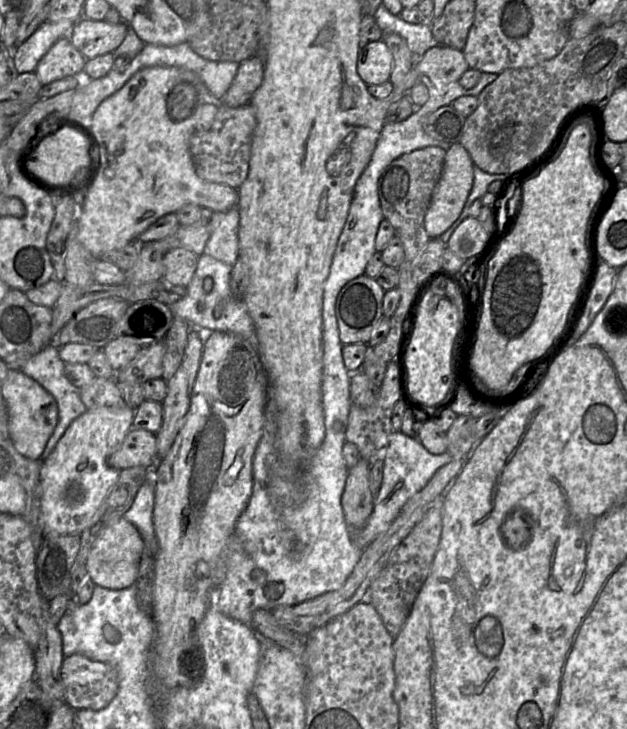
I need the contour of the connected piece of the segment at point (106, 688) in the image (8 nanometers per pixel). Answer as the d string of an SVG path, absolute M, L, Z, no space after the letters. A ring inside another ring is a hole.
M82 654L64 657L61 678L65 689L64 701L75 711L101 710L109 705L118 691L117 670L107 663L91 660Z

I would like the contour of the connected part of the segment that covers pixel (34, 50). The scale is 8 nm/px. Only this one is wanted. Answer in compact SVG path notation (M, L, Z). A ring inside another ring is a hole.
M69 20L42 23L13 51L12 59L17 72L34 72L40 59L58 39L68 36L74 24Z

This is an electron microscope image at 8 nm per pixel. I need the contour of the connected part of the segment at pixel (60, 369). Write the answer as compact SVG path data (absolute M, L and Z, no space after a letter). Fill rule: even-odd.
M53 343L47 344L40 352L32 356L20 369L25 375L38 382L47 390L55 398L58 405L58 422L43 451L44 459L53 451L72 421L87 410L80 399L80 389L69 382L65 376L64 369L65 363L59 356L58 347Z

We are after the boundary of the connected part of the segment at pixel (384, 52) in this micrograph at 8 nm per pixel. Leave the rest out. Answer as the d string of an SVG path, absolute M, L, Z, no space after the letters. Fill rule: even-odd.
M382 39L371 42L359 50L357 72L368 86L388 82L392 70L393 56Z

